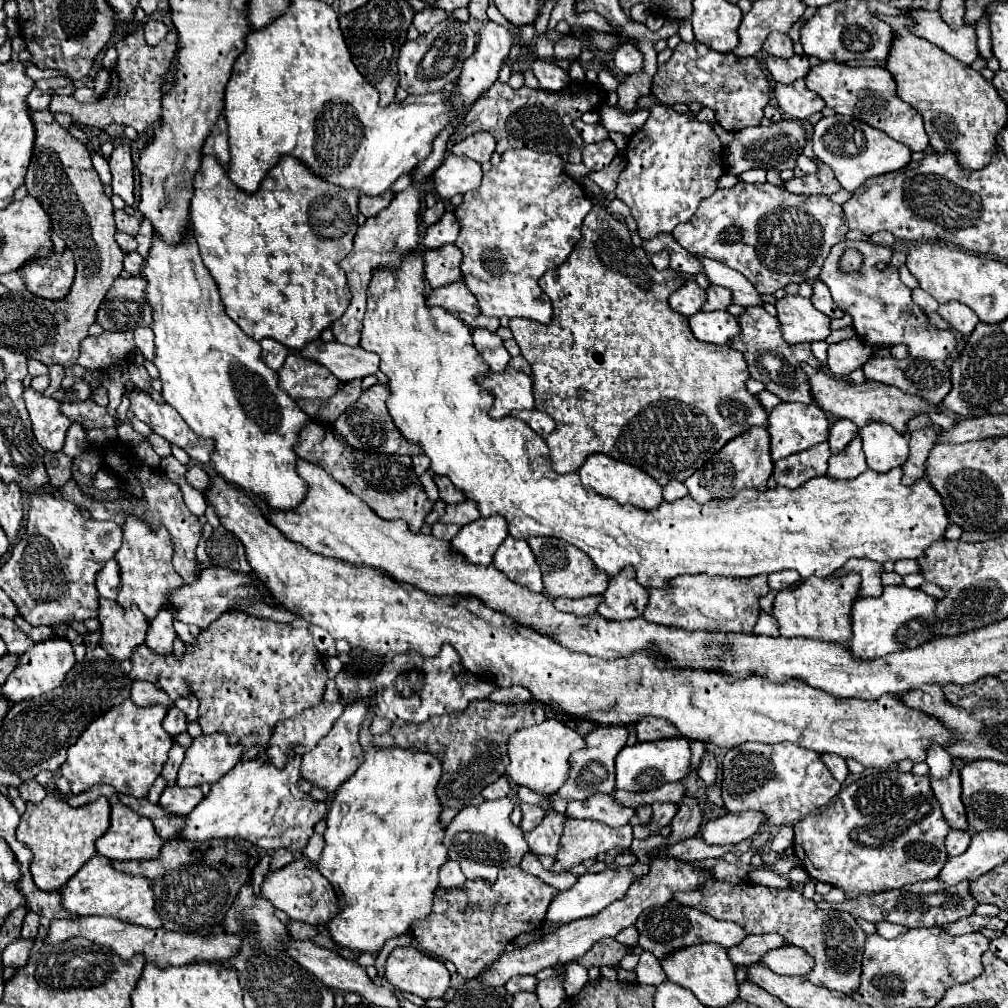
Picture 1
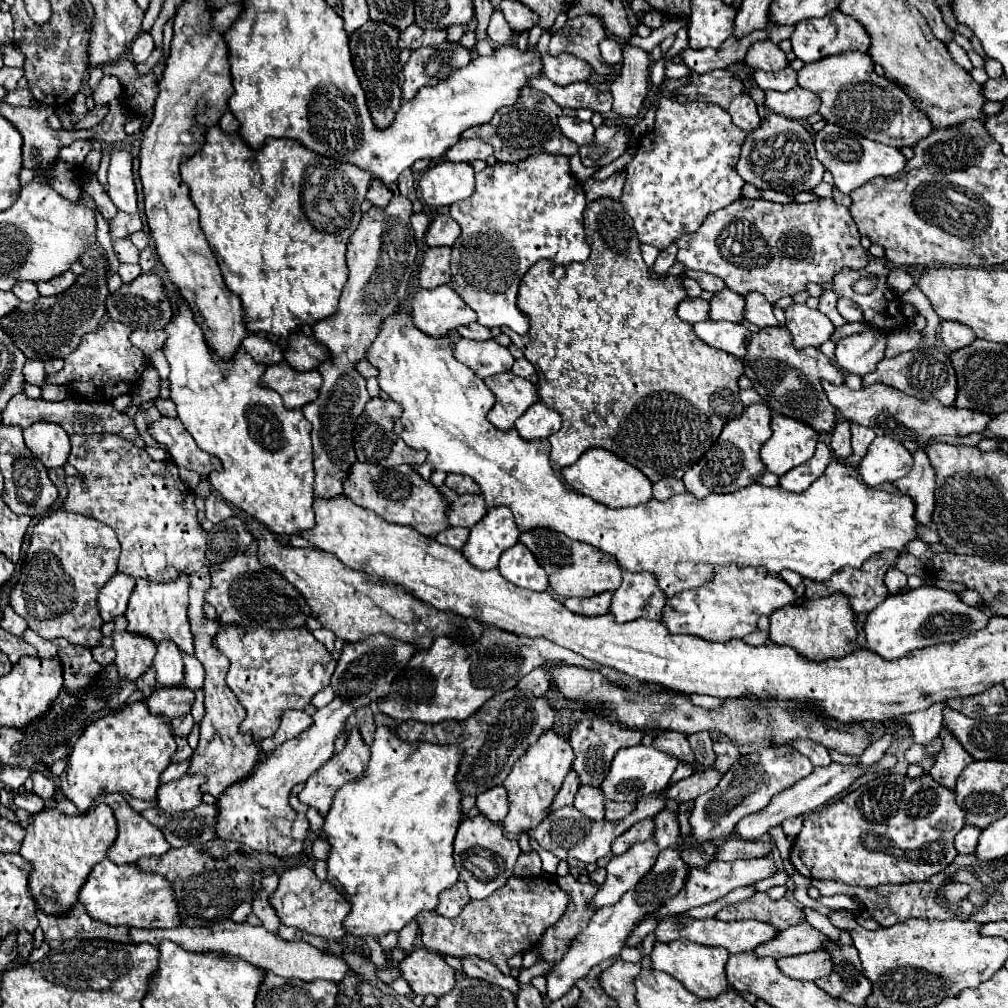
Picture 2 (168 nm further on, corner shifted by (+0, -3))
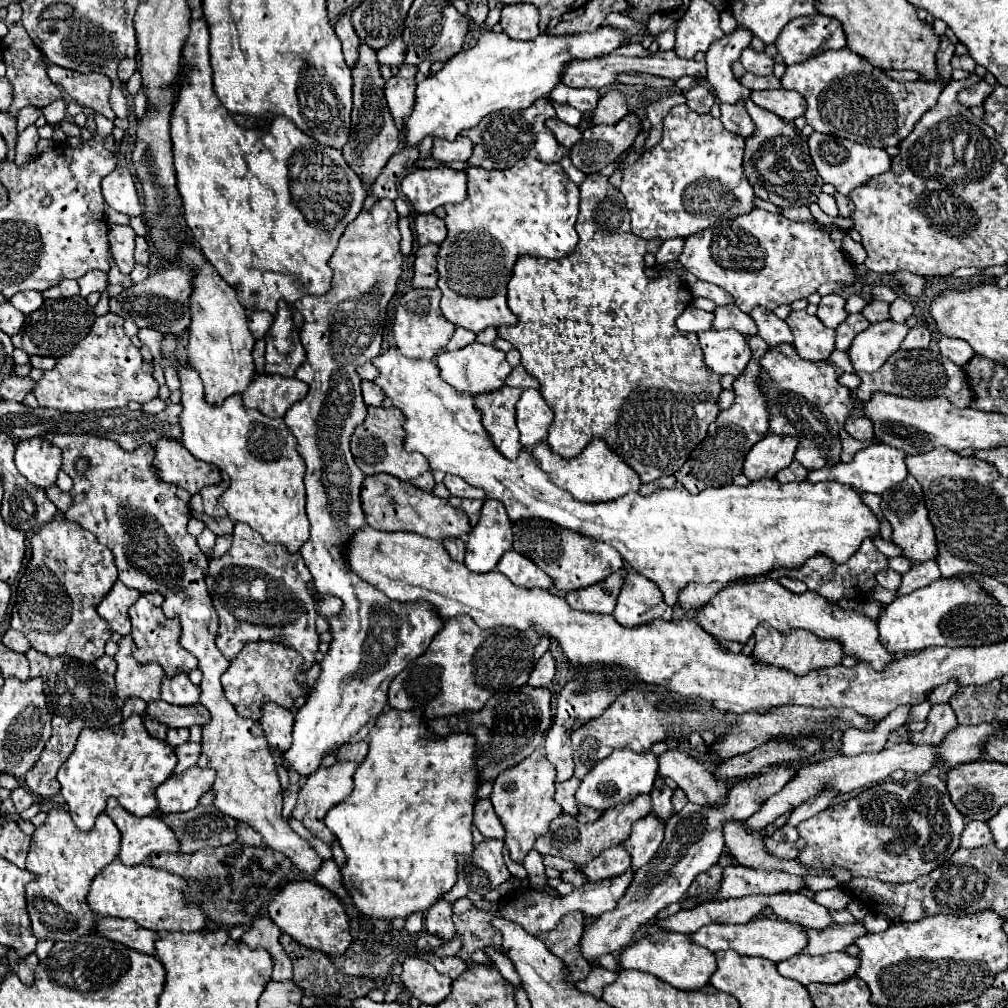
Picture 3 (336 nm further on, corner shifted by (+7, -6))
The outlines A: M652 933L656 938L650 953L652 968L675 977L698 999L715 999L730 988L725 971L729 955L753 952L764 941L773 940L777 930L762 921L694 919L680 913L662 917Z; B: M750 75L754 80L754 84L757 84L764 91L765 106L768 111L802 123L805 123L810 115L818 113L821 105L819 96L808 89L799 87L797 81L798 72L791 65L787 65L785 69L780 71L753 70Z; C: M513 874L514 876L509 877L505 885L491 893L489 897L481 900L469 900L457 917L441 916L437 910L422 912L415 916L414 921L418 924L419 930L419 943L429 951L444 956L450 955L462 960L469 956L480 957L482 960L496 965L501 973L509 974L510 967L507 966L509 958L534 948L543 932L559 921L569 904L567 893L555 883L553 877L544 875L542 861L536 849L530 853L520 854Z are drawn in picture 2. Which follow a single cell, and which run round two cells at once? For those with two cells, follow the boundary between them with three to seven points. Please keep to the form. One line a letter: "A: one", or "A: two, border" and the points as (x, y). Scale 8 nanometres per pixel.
A: two, border (656, 942), (682, 938), (698, 944), (721, 946), (729, 954)
B: two, border (797, 84), (784, 91), (774, 89), (764, 91)
C: two, border (543, 875), (528, 876), (514, 876)

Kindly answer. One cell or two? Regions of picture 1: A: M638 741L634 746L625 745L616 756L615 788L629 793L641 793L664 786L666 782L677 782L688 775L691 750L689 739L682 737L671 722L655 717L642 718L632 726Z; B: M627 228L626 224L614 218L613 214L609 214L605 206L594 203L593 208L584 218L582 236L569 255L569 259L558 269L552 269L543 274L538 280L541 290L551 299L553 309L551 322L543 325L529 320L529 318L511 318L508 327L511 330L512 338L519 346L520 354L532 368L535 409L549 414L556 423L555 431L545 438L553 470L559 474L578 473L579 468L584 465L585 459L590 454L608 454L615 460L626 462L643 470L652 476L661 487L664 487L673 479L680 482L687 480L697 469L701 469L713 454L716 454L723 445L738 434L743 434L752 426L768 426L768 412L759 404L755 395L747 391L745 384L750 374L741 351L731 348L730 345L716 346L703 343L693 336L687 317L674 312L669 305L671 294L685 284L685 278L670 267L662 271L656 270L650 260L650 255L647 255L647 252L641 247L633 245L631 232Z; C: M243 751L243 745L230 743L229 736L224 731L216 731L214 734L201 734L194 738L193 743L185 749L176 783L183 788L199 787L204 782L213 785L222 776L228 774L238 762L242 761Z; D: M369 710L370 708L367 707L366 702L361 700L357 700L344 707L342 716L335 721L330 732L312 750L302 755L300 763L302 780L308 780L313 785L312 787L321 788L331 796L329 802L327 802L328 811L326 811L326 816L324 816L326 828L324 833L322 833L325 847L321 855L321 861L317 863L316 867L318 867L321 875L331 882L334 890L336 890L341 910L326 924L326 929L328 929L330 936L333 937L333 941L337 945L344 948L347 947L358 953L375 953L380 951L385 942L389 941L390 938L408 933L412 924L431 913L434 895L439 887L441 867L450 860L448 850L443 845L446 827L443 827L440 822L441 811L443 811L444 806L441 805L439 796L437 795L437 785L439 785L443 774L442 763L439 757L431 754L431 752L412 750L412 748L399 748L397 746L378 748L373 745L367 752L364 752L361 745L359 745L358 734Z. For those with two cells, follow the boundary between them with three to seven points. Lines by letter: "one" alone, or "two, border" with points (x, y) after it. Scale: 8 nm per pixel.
A: two, border (681, 737), (659, 740), (638, 741)
B: one
C: one
D: two, border (364, 752), (361, 763), (331, 796)

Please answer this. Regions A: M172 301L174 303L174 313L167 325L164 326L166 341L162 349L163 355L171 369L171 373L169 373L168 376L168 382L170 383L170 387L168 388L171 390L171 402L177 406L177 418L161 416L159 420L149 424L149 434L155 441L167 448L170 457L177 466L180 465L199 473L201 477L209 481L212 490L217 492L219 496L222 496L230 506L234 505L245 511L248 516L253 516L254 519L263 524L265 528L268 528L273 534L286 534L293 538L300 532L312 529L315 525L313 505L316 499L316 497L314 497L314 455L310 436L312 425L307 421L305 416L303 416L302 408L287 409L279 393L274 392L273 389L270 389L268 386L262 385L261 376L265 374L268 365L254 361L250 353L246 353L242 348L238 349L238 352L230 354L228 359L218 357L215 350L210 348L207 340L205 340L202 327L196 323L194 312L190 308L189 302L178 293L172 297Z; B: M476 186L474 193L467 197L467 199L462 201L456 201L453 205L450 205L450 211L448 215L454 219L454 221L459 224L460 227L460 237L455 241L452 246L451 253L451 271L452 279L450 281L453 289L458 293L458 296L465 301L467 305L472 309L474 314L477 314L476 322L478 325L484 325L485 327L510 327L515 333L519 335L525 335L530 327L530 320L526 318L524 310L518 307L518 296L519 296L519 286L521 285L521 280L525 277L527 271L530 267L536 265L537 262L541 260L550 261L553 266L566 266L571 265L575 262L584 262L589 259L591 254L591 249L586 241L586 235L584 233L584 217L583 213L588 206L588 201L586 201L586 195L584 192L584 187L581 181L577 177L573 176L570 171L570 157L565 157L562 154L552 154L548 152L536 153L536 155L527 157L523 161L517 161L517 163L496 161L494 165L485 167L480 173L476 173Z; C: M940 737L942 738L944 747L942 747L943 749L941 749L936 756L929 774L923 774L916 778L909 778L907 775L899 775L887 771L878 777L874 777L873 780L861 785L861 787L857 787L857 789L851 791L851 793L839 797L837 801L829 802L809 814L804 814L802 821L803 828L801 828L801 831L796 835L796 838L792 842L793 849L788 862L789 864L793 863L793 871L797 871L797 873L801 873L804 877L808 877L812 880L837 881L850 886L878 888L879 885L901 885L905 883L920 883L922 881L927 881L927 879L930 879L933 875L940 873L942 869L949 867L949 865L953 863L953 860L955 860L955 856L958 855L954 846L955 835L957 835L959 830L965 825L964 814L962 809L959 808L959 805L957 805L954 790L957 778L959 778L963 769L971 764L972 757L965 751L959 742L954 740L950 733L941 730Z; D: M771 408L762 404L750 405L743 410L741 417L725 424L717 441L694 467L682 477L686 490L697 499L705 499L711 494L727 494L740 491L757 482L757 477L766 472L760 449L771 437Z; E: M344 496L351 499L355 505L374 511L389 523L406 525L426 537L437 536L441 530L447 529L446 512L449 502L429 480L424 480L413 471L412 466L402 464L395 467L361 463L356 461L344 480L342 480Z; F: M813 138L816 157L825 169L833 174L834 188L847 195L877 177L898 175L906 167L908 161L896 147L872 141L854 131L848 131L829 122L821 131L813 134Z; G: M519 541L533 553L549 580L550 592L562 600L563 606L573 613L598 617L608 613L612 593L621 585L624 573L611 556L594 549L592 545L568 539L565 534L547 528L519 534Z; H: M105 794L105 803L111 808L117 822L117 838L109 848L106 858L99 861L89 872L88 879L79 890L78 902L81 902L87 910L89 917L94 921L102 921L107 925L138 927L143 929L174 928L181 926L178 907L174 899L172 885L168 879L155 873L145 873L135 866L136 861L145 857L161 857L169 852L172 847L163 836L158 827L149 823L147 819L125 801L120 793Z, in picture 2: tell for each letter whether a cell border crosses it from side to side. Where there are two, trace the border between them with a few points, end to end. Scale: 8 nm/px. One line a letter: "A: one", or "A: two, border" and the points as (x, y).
A: two, border (177, 417), (194, 442), (216, 456), (221, 463), (221, 467), (214, 469), (206, 478)
B: one
C: two, border (927, 774), (941, 785), (953, 791)
D: one
E: one
F: one
G: two, border (611, 593), (605, 591), (593, 596), (572, 596), (561, 599)
H: two, border (106, 858), (118, 864), (132, 863), (134, 865)

